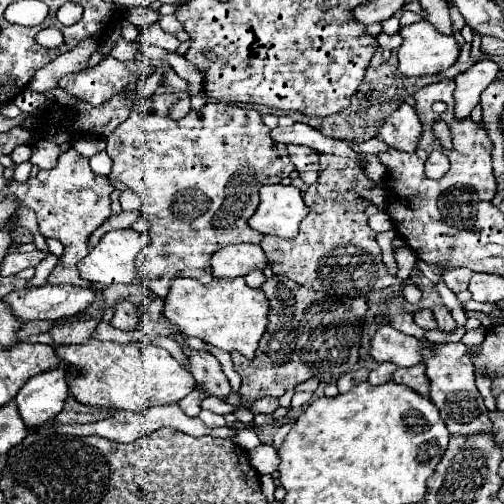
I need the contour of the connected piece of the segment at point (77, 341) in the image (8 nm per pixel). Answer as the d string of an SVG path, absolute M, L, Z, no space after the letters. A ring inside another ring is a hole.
M97 291L95 305L91 305L85 311L85 313L91 313L91 319L73 321L73 323L65 323L65 325L55 325L49 331L49 335L53 337L53 345L57 347L57 345L81 345L81 343L85 343L93 335L93 331L95 331L95 327L99 323L101 305L103 305L103 295L101 295L101 291Z

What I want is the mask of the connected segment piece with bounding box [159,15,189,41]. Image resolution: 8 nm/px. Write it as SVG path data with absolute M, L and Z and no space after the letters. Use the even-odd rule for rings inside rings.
M165 15L165 17L159 17L159 25L161 25L167 33L175 35L179 41L187 41L187 39L189 39L187 31L181 27L181 23L177 21L177 17L175 17L175 15Z

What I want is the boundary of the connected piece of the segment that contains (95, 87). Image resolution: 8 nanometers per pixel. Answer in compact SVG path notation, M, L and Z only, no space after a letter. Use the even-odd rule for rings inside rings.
M105 57L93 69L65 75L59 81L59 87L91 105L101 105L103 101L109 101L109 97L117 95L125 85L137 81L141 69L139 61L117 61Z

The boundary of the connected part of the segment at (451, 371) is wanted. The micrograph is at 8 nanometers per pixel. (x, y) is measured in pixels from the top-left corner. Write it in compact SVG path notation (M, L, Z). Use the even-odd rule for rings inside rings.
M443 343L433 345L433 349L425 349L425 367L427 377L431 381L429 399L439 407L441 419L445 421L449 433L477 433L477 431L491 431L493 425L487 417L487 407L483 405L483 397L475 387L473 363L467 355L467 347L463 343Z

